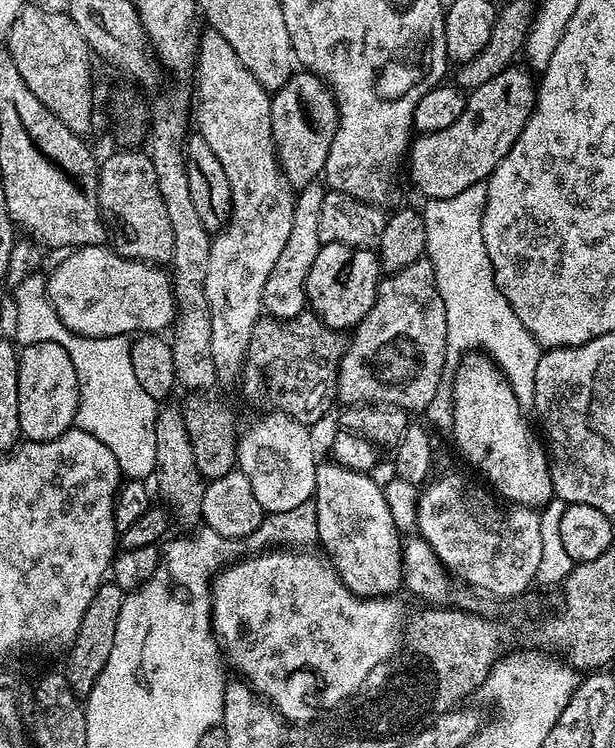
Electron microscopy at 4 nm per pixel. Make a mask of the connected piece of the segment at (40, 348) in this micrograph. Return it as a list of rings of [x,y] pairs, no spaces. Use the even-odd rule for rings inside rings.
[[[25,344],[20,352],[18,366],[18,418],[20,431],[25,441],[53,440],[67,432],[76,422],[78,410],[78,374],[74,374],[74,362],[70,362],[70,354],[57,344]]]

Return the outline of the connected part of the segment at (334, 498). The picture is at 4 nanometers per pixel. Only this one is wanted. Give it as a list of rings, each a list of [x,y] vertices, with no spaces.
[[[335,462],[317,463],[316,490],[314,503],[318,514],[318,544],[323,555],[331,560],[333,568],[342,578],[345,586],[355,596],[386,596],[391,597],[401,591],[404,582],[404,567],[400,545],[402,533],[394,524],[390,506],[386,504],[384,489],[372,481],[373,477],[366,472],[346,470]]]

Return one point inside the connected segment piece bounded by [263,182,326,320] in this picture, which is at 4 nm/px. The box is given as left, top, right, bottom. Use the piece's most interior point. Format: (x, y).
(285, 297)

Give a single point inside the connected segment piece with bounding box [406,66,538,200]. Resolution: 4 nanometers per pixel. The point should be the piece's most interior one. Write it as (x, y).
(443, 163)

